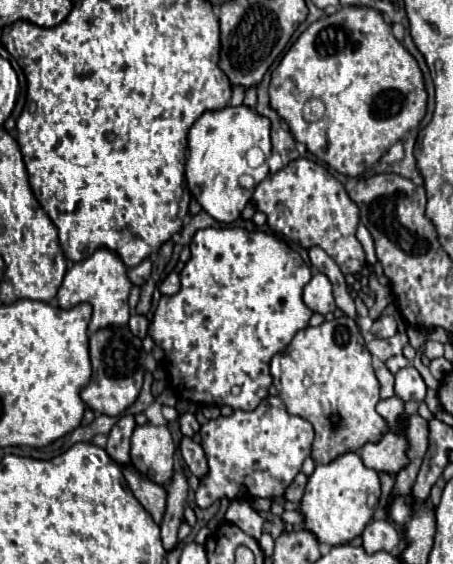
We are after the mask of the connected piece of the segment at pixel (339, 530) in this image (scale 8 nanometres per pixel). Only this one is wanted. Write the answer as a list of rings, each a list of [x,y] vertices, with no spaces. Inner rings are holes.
[[[347,452],[327,464],[317,464],[315,472],[309,476],[309,484],[301,500],[305,528],[311,530],[319,542],[327,542],[331,546],[349,542],[361,536],[361,530],[367,526],[367,522],[373,520],[379,496],[379,474],[375,470],[365,468],[357,452]]]

